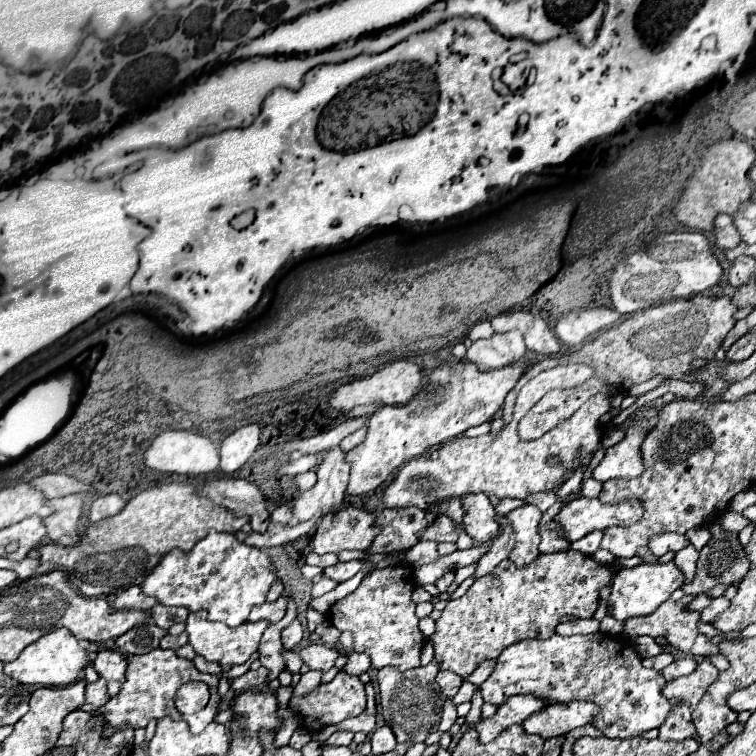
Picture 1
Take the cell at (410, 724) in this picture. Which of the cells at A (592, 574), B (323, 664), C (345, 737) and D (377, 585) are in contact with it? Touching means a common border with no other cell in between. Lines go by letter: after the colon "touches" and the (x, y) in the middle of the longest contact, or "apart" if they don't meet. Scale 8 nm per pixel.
A: touches (437, 662)
B: apart
C: apart
D: touches (398, 668)

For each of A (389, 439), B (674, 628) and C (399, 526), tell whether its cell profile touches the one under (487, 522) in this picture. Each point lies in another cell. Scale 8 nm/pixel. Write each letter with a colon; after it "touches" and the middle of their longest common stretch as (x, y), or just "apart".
A: apart
B: apart
C: apart

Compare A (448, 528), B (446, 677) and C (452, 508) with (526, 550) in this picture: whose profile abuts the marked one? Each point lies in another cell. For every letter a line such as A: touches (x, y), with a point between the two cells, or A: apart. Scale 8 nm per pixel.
A: apart
B: apart
C: apart

